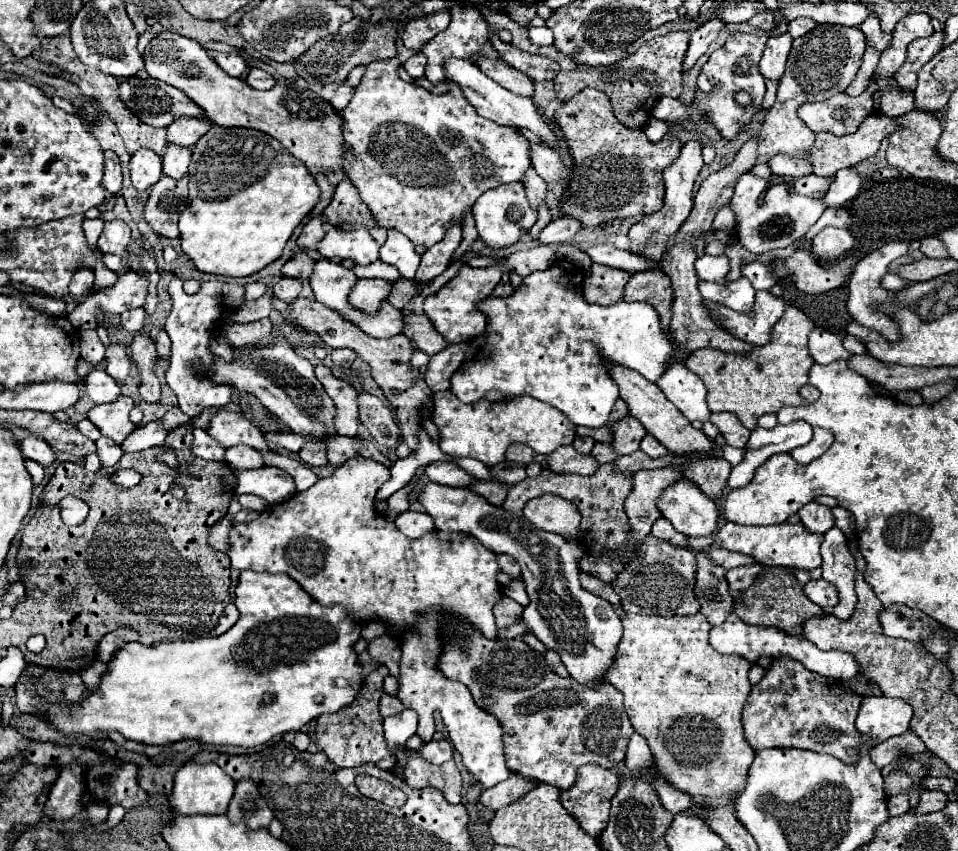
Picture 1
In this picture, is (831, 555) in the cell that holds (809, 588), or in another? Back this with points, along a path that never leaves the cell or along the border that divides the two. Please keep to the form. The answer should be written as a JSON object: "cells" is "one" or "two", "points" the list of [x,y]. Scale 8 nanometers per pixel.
{"cells":"two","points":[[822,578],[826,581],[829,581],[832,585],[835,585],[839,595],[838,604],[831,610],[831,612]]}

